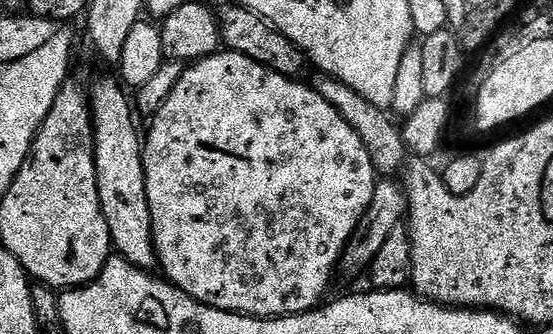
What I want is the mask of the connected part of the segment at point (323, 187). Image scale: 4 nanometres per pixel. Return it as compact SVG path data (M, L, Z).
M219 50L213 56L193 61L183 71L180 82L176 82L172 94L168 94L168 102L164 102L149 121L150 133L144 136L142 161L156 264L159 269L162 267L161 275L165 279L209 308L237 312L240 316L273 318L298 316L319 307L327 299L330 279L334 276L334 268L336 272L339 267L350 235L362 220L364 210L368 210L368 202L372 202L376 173L364 142L360 142L360 134L356 134L356 130L352 130L352 126L348 126L340 113L328 106L309 83L298 83L302 82L276 74L260 62L244 58L244 54Z

